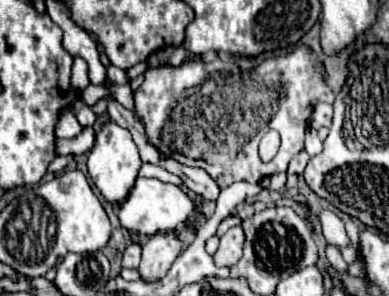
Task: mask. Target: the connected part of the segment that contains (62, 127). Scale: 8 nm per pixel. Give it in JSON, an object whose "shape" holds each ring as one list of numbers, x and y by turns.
{"shape":[[61,113,61,121,57,123,57,137,59,139,71,139,77,137,83,131,83,127,79,125,79,121,75,119,75,115,69,113]]}

